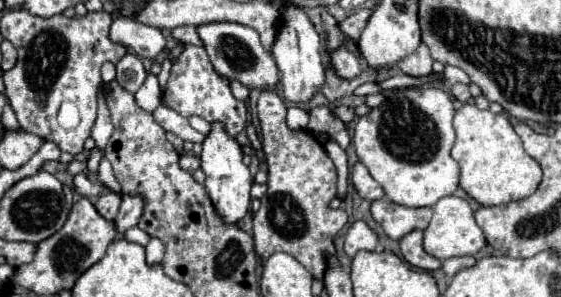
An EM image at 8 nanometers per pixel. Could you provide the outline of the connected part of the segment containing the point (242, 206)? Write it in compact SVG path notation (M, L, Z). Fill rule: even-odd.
M221 121L211 123L211 131L203 139L203 151L199 157L201 157L201 169L207 175L207 179L205 179L207 193L213 201L217 213L223 217L223 221L235 223L241 217L245 217L249 211L249 205L251 205L252 199L249 197L249 191L253 185L253 177L243 163L241 145L237 143L235 137L227 135L225 125Z

